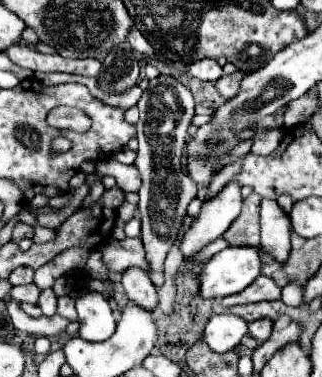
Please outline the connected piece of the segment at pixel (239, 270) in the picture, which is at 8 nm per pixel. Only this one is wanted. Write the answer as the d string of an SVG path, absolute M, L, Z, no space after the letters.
M227 247L201 271L201 295L207 299L243 291L261 275L261 255L253 247Z

